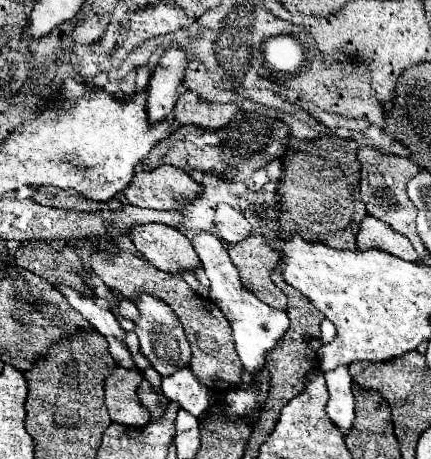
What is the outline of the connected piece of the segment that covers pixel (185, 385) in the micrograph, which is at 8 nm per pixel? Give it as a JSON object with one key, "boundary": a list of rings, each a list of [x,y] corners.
{"boundary":[[[182,368],[176,374],[162,378],[162,392],[168,400],[178,402],[184,410],[194,414],[196,418],[200,418],[200,414],[210,404],[214,404],[220,399],[217,391],[208,390],[206,386],[202,386],[194,378],[194,374],[190,374],[188,368]]]}

